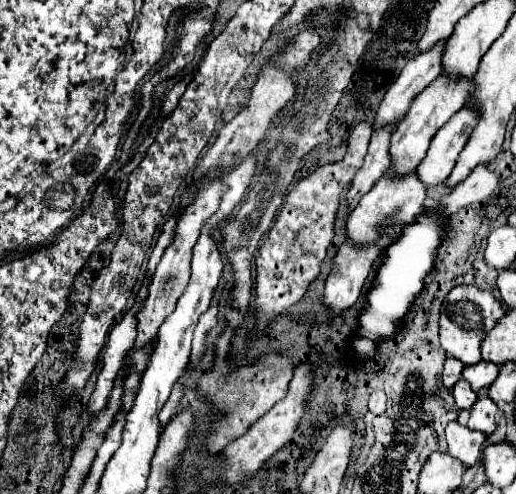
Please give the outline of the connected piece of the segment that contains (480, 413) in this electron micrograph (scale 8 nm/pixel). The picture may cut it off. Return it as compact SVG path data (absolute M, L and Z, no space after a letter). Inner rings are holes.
M480 392L476 404L470 410L470 420L466 426L470 430L492 434L496 430L496 416L498 416L498 406L488 398L486 392Z

